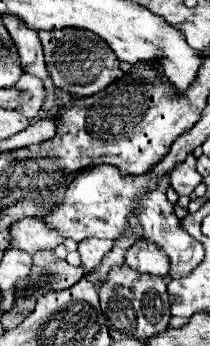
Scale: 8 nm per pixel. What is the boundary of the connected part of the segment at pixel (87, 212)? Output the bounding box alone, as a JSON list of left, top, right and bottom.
[44,166,150,242]

